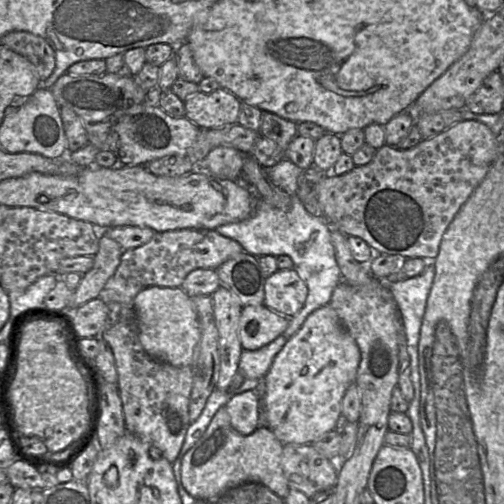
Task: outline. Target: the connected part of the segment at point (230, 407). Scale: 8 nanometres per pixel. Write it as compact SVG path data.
M255 390L232 395L225 408L232 427L240 434L249 435L257 429L260 399Z

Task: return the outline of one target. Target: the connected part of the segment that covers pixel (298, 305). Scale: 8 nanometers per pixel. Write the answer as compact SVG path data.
M294 269L277 270L266 278L264 305L269 309L292 317L304 306L308 295L306 283Z

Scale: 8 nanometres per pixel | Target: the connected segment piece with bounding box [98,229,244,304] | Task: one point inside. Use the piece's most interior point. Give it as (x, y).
(165, 261)

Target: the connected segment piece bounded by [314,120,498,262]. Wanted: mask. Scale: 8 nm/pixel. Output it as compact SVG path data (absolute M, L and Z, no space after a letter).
M461 120L438 135L421 140L410 149L384 144L366 165L336 176L328 174L314 186L323 217L346 236L363 239L383 255L400 255L406 259L422 258L433 262L451 221L480 184L498 153L498 138L488 126L476 120Z

